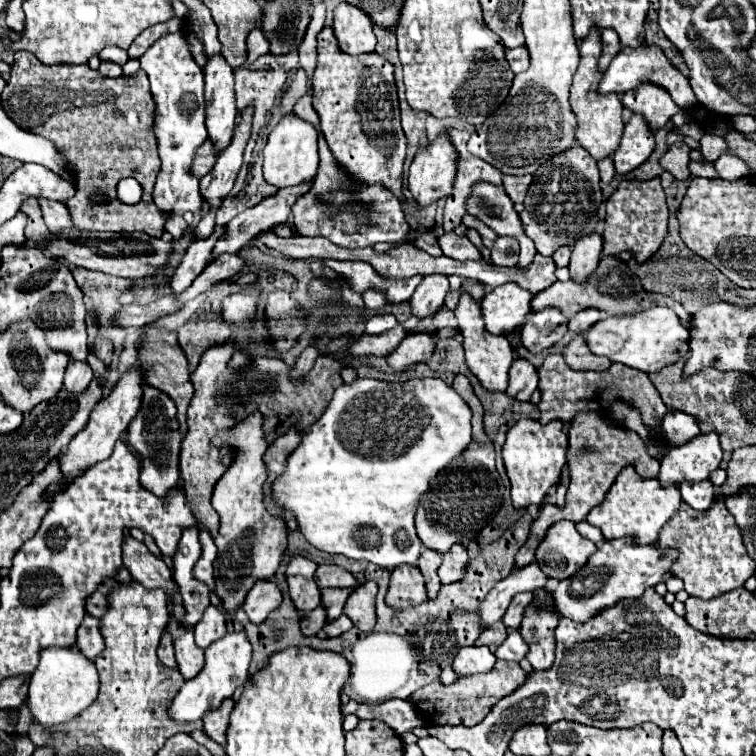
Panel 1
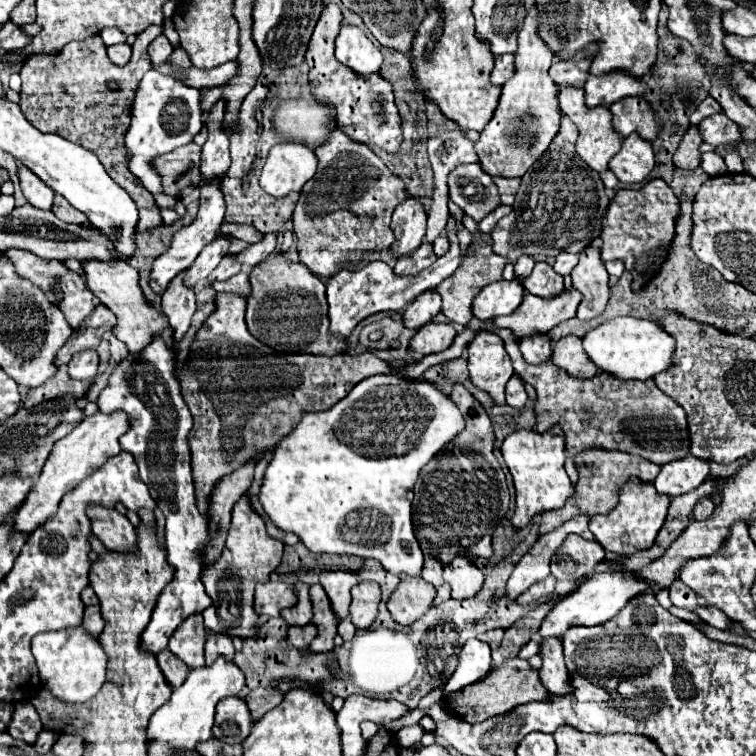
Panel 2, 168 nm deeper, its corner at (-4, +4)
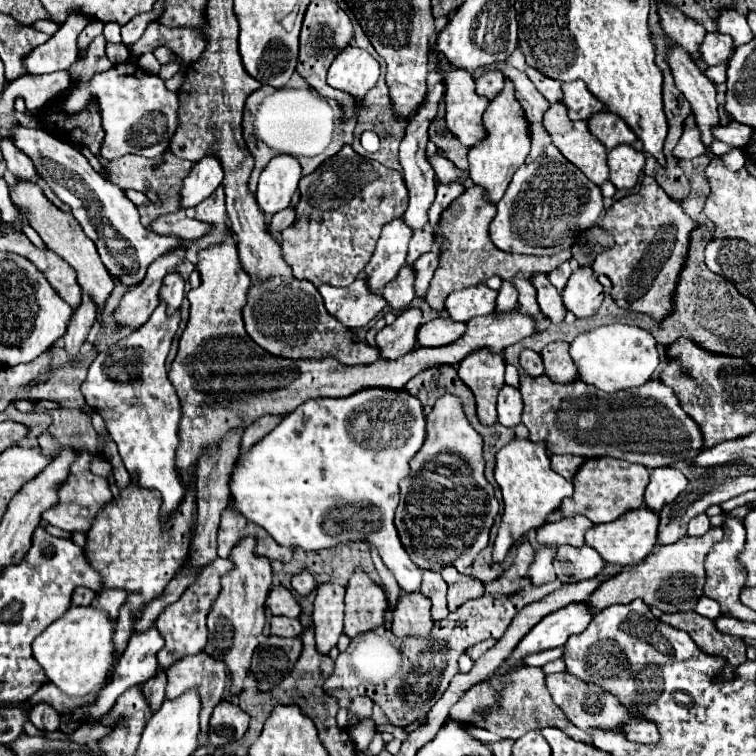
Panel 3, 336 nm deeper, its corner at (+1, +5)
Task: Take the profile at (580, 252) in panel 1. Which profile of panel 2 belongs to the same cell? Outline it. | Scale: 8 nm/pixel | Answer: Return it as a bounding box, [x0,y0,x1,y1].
[571,248,609,318]

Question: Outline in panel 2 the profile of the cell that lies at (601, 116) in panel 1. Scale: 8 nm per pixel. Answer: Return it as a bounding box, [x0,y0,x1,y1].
[559,88,621,172]

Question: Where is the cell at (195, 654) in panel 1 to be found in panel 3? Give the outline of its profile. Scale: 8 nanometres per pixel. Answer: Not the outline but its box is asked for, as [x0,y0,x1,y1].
[156,557,232,669]

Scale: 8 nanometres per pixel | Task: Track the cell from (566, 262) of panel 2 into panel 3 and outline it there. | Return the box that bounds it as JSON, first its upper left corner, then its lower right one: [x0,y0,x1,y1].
[548,261,572,289]

